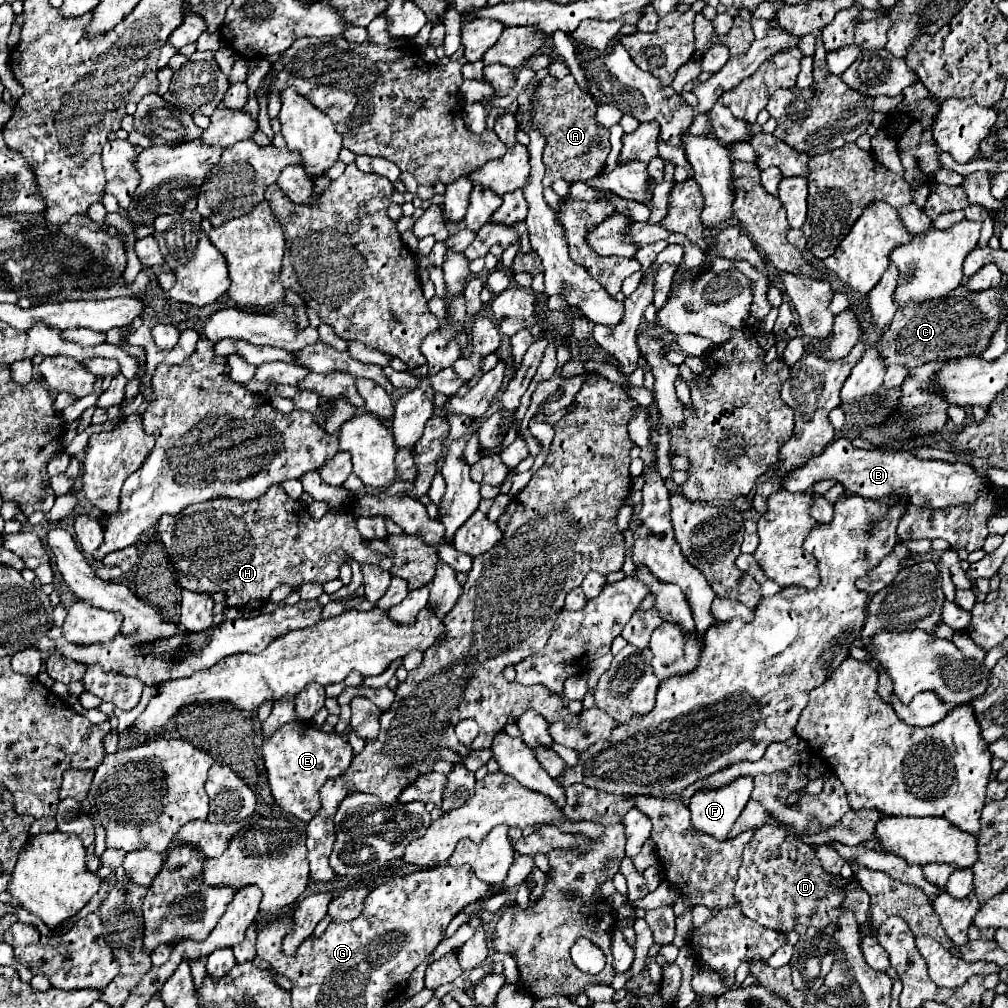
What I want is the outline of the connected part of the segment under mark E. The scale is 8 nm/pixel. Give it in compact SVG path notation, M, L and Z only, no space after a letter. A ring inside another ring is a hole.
M289 722L263 742L263 760L273 796L285 812L303 822L309 822L319 810L319 788L329 778L341 776L349 768L351 758L353 748L349 742L337 734L321 732L309 722Z

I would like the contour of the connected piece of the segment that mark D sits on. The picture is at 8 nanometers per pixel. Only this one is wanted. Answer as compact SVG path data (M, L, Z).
M775 822L775 824L763 824L761 828L757 828L753 840L745 846L735 894L737 894L737 900L741 902L747 918L751 918L771 930L783 930L783 932L795 930L797 934L805 934L809 926L815 926L821 930L821 928L829 926L829 922L839 918L839 910L845 900L845 888L837 886L837 878L839 876L829 874L821 868L821 862L813 854L811 846L801 842L799 836L791 828Z

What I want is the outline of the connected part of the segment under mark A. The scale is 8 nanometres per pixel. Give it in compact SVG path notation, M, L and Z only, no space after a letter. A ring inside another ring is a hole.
M567 74L561 80L545 76L545 80L535 88L531 96L531 110L527 114L515 112L519 130L539 128L541 134L545 136L545 150L543 150L545 184L553 184L557 178L563 178L559 174L565 174L567 182L585 182L587 178L601 174L601 168L605 164L611 146L609 146L609 130L597 124L595 112L597 112L597 102L577 86L571 74Z

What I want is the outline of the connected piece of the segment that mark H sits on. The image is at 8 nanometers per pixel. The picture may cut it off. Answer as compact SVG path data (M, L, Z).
M281 484L269 486L261 498L251 502L215 498L197 506L189 506L177 516L163 516L159 520L157 536L169 552L181 588L209 594L221 590L227 594L227 606L239 610L247 610L247 606L259 608L269 600L273 588L281 582L295 588L303 586L305 582L325 584L339 578L339 566L349 558L357 560L361 566L379 564L383 558L381 552L373 552L371 546L363 540L355 526L355 520L349 514L329 512L321 520L313 520L307 506L303 506L299 500L289 498Z

